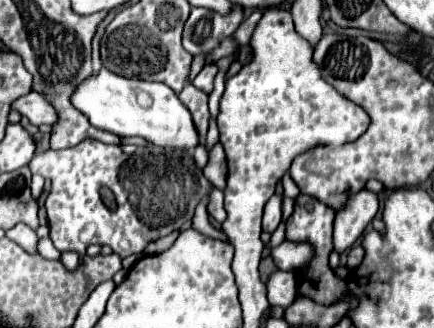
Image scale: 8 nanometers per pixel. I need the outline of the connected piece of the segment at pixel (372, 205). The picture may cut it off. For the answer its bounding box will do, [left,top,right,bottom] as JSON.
[334,189,379,255]

